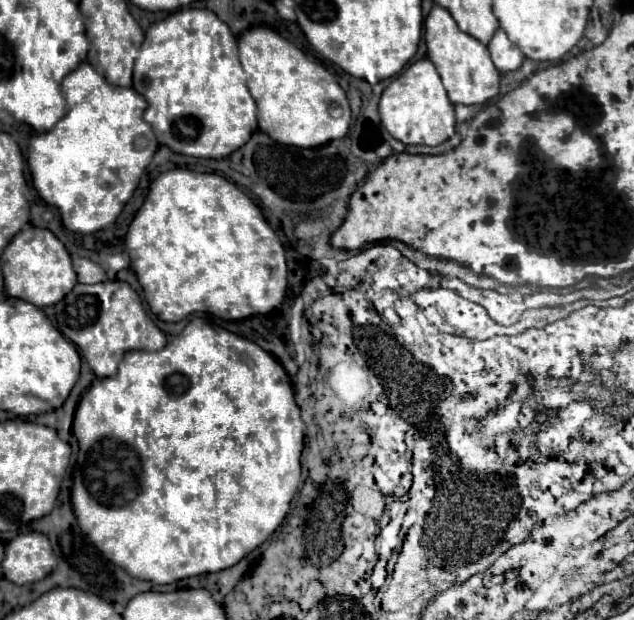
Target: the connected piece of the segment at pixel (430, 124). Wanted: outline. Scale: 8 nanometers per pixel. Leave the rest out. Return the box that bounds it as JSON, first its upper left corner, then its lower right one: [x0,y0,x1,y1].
[379,59,455,145]

